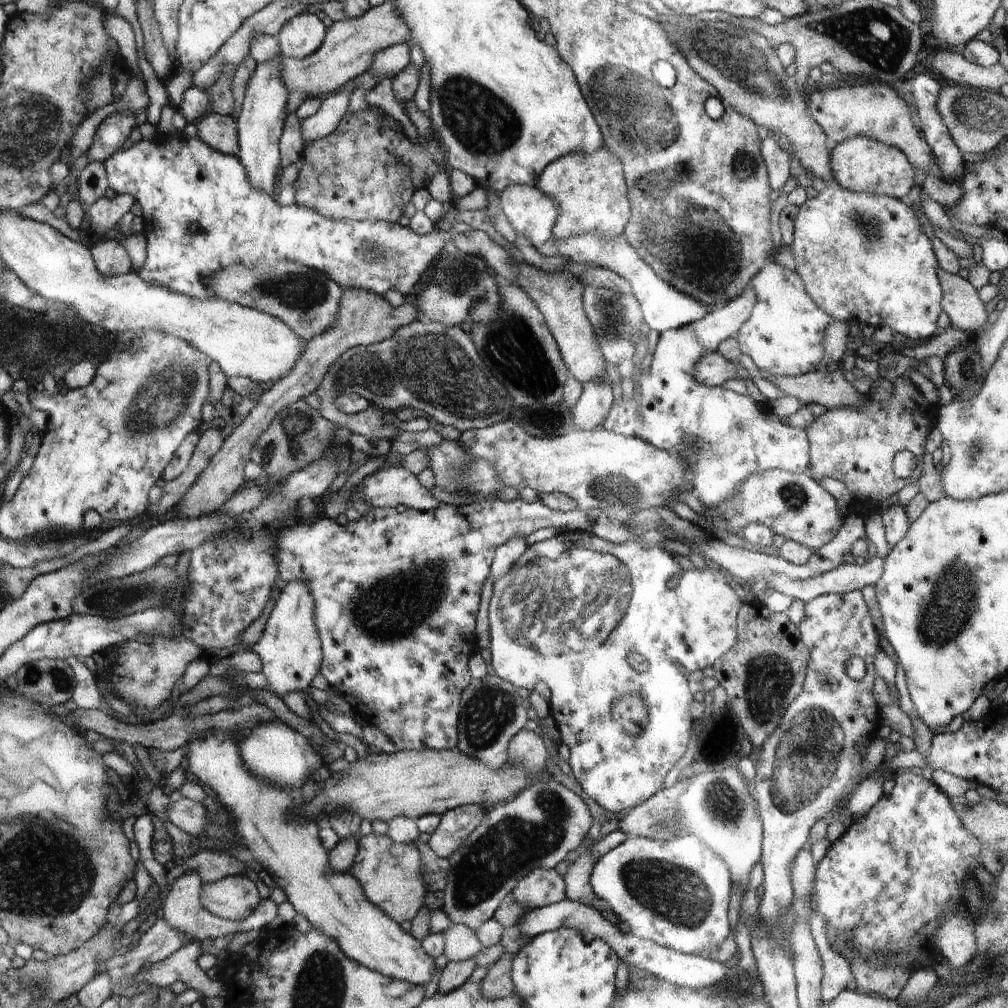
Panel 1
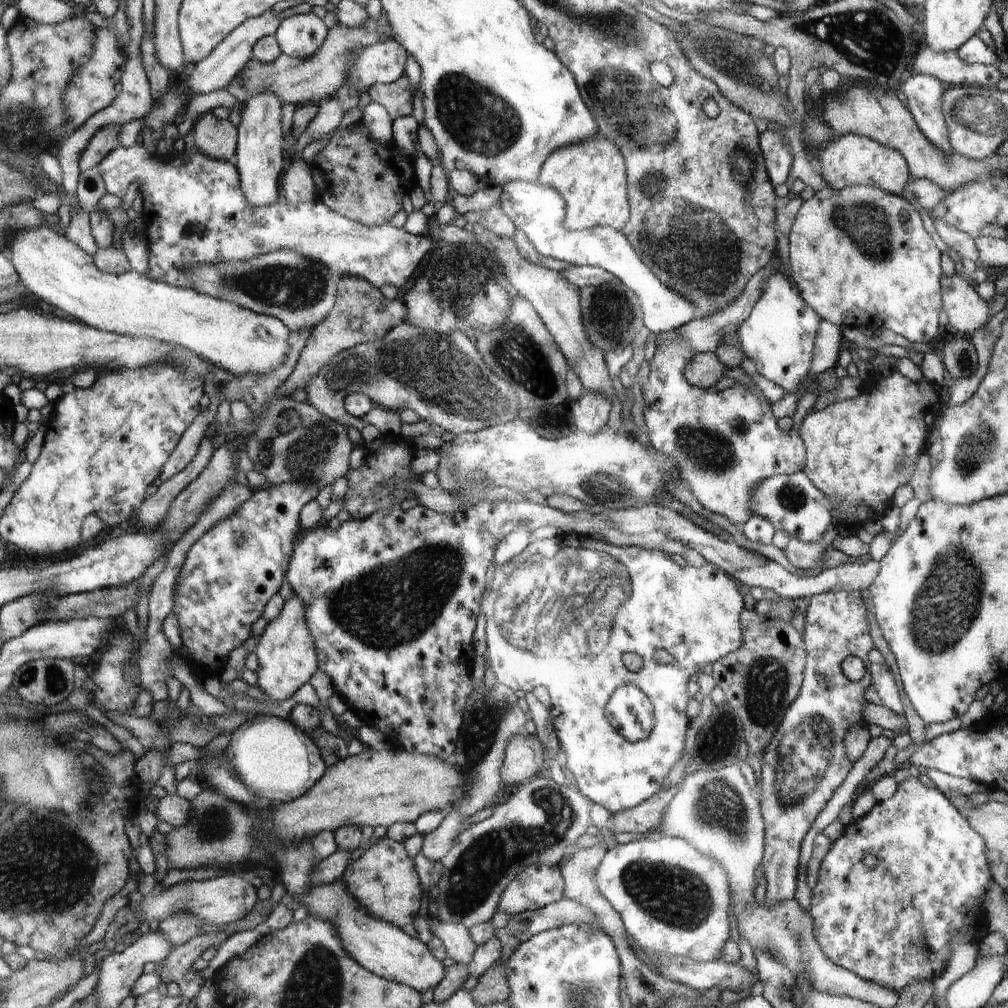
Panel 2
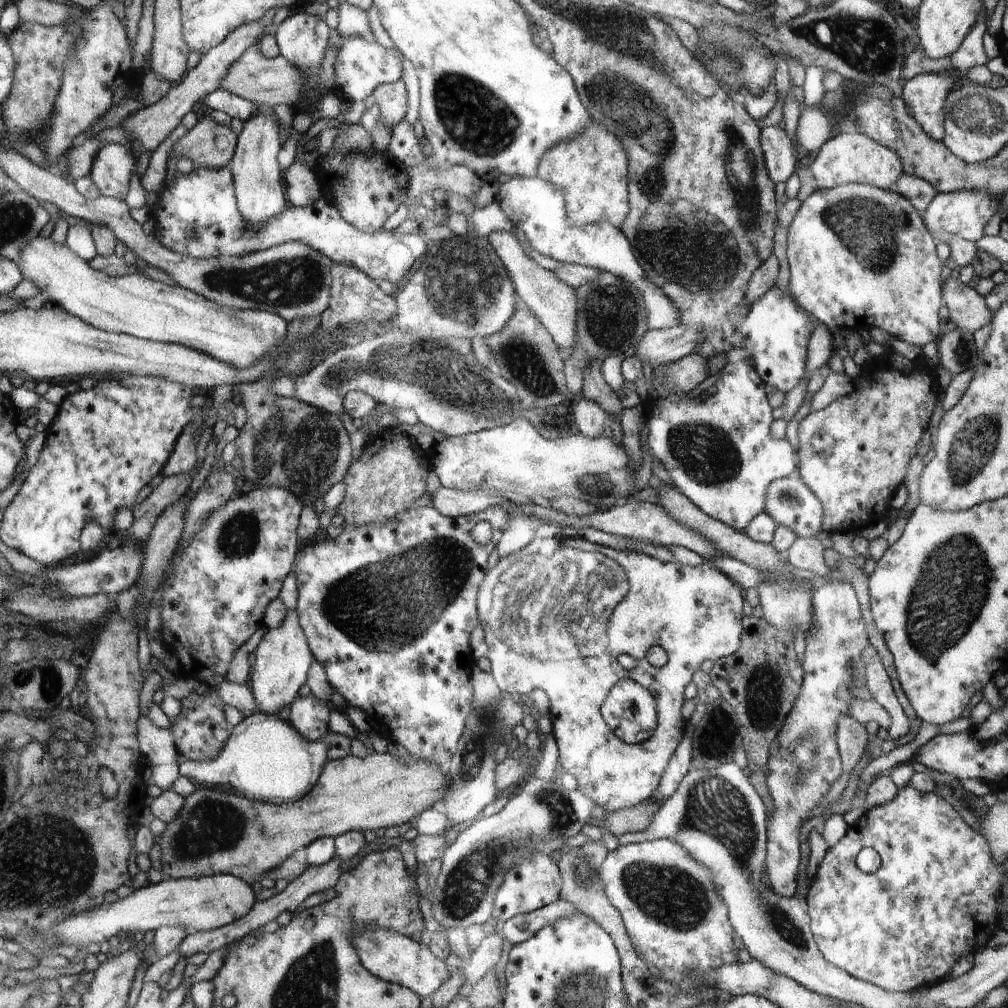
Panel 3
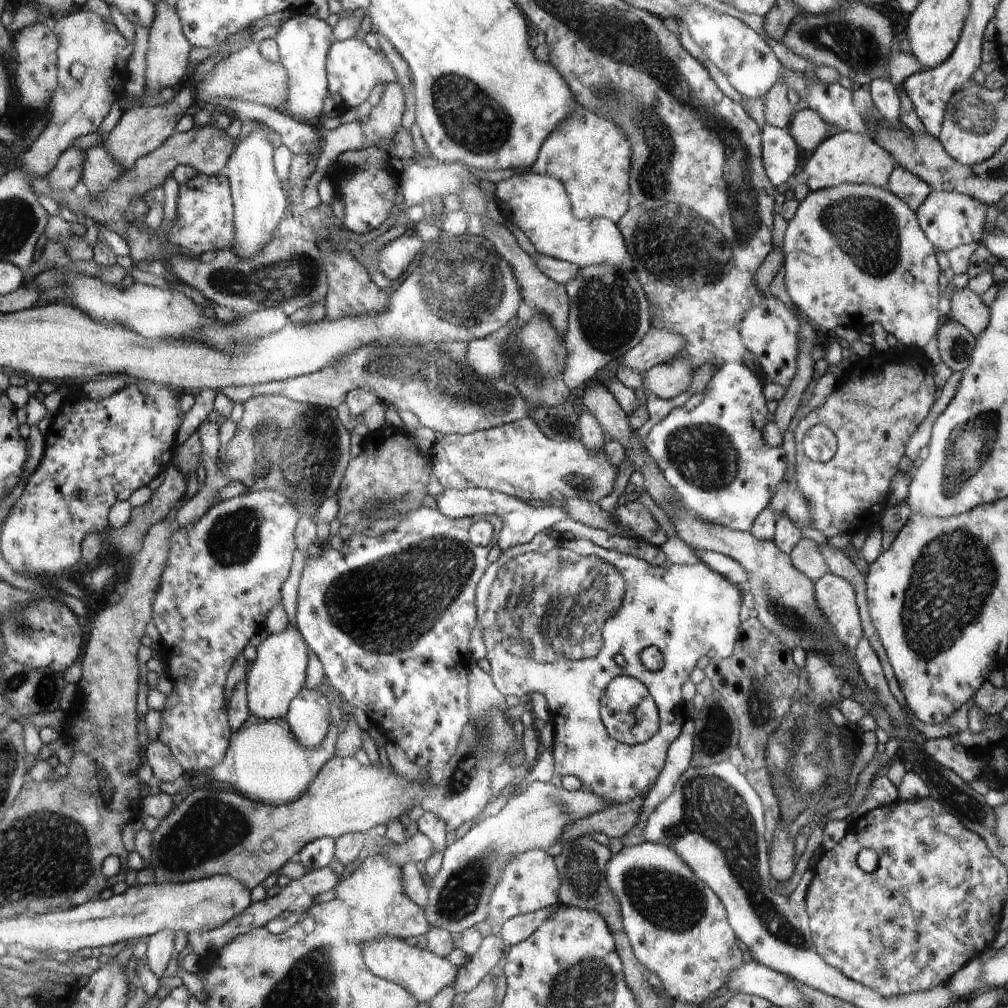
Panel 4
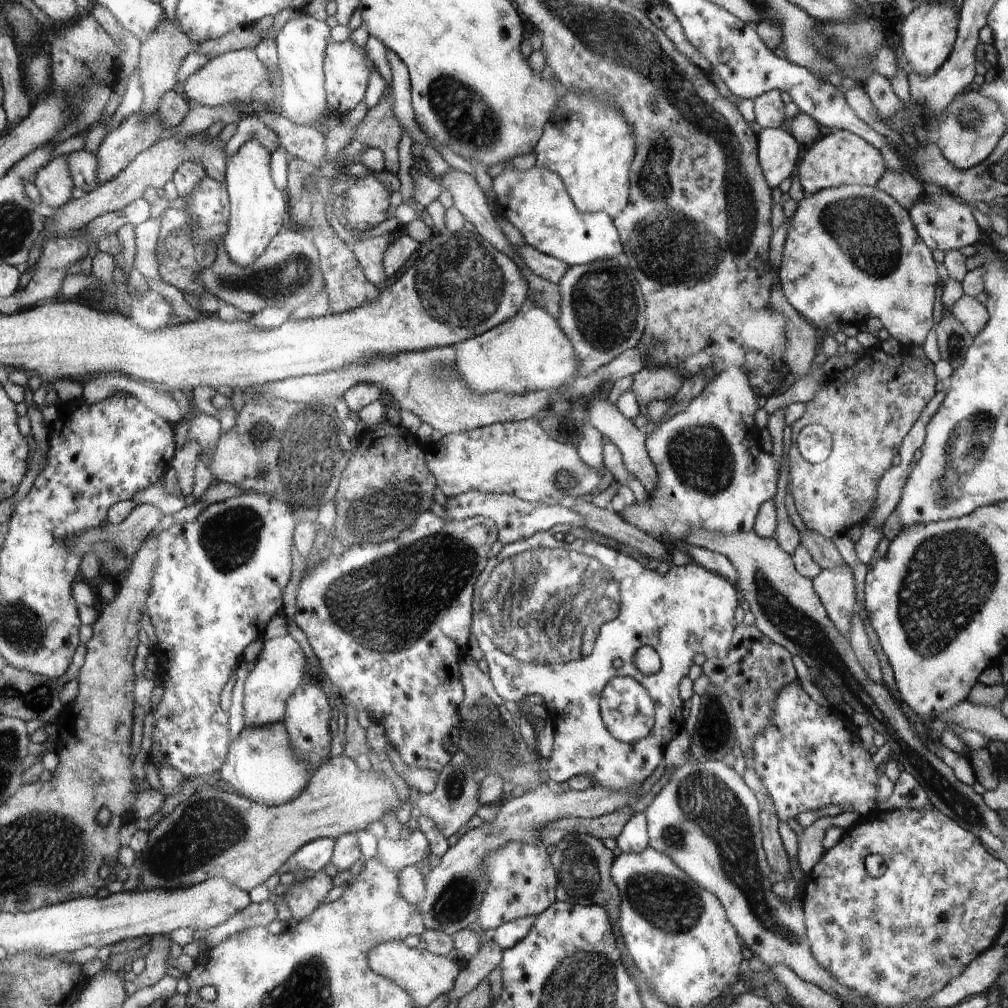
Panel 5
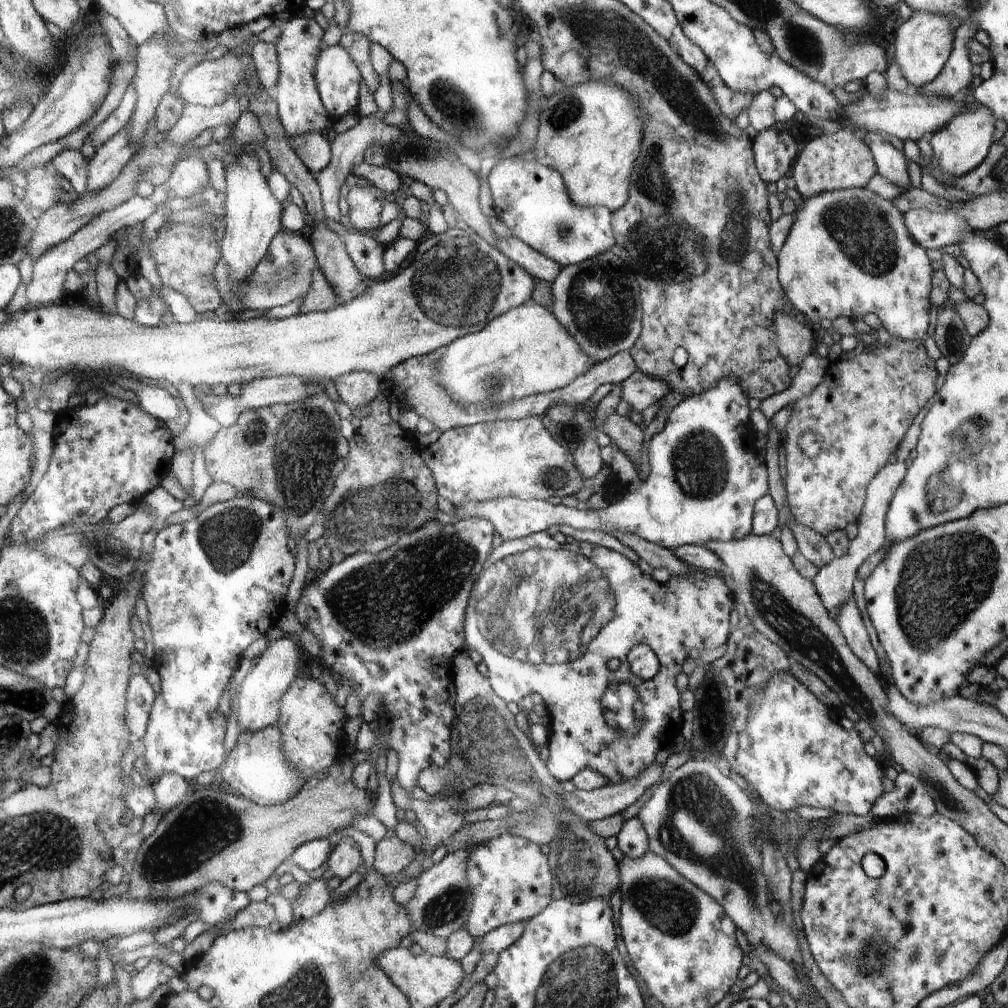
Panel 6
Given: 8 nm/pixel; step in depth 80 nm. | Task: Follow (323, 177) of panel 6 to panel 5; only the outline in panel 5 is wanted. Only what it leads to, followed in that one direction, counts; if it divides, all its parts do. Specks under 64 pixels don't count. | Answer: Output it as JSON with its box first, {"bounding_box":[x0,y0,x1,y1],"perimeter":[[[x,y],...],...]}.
{"bounding_box":[340,92,403,172],"perimeter":[[[391,92],[384,95],[380,102],[369,108],[367,115],[357,125],[354,140],[340,153],[358,160],[368,148],[378,148],[384,153],[386,169],[398,172],[398,144],[403,128],[397,119],[395,96]]]}

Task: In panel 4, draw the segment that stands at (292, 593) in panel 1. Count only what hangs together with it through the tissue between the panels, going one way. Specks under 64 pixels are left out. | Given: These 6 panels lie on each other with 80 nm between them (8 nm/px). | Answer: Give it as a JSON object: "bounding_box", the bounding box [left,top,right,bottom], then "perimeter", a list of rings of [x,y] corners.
{"bounding_box":[246,626,307,720],"perimeter":[[[288,626],[282,632],[269,634],[257,646],[256,659],[250,663],[247,672],[246,690],[250,714],[262,720],[284,718],[290,710],[291,700],[304,687],[307,664],[307,643],[296,628]]]}

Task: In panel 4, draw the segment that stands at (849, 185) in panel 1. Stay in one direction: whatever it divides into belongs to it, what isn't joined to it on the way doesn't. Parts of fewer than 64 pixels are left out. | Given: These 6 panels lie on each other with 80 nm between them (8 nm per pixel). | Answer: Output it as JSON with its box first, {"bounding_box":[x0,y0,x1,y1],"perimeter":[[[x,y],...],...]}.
{"bounding_box":[804,131,897,191],"perimeter":[[[842,131],[823,140],[804,168],[808,174],[808,186],[820,191],[844,183],[856,183],[886,187],[897,164],[894,157],[868,135],[856,131]]]}

